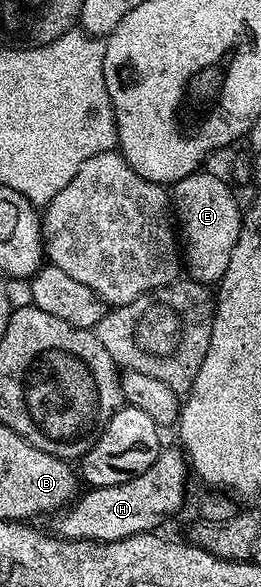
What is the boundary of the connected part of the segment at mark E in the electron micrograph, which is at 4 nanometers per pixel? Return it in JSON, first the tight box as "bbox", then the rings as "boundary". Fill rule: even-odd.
{"bbox":[169,169,244,284],"boundary":[[[200,169],[186,175],[184,179],[178,179],[170,192],[169,198],[177,212],[177,223],[181,228],[185,271],[197,283],[218,284],[225,269],[229,269],[229,257],[233,257],[233,245],[237,245],[244,217],[244,212],[241,207],[239,211],[239,203],[231,192],[231,185],[228,180],[218,179],[206,169]]]}

